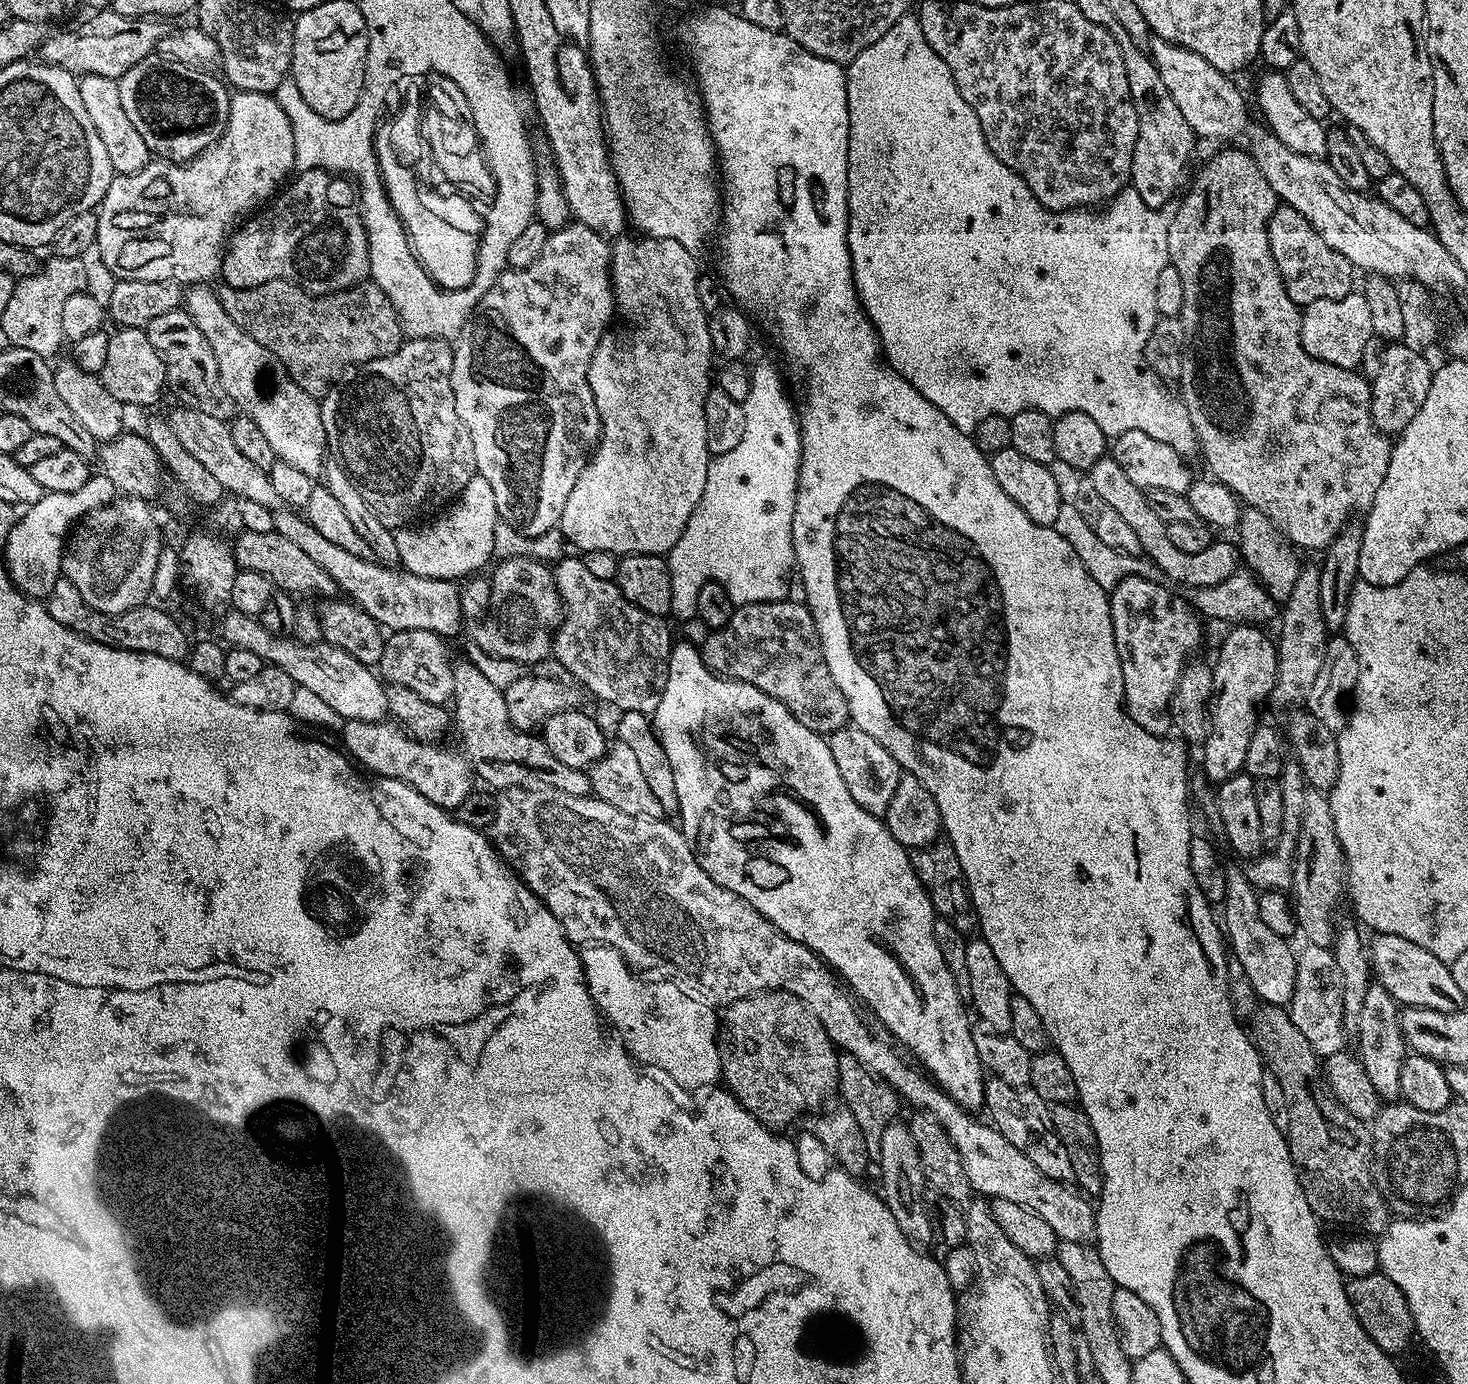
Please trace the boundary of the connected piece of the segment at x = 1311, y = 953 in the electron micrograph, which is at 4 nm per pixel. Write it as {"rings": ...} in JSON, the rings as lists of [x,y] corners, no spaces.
{"rings":[[[1303,945],[1304,949],[1296,952],[1296,981],[1292,1000],[1286,1005],[1290,1018],[1298,1030],[1310,1042],[1316,1055],[1323,1058],[1335,1052],[1345,1051],[1344,1003],[1342,1002],[1342,974],[1338,974],[1338,962],[1331,948]]]}

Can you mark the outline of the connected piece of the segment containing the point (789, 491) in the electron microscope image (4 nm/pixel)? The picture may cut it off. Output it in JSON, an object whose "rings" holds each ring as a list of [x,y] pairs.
{"rings":[[[772,368],[751,369],[752,381],[750,382],[750,394],[742,401],[744,413],[746,414],[746,430],[742,433],[742,442],[734,446],[734,450],[726,450],[726,454],[712,456],[708,461],[706,470],[706,486],[702,490],[702,498],[690,514],[690,522],[686,522],[686,530],[678,538],[678,542],[673,546],[672,551],[667,553],[666,559],[670,570],[670,606],[671,615],[677,616],[680,622],[691,621],[696,614],[696,603],[698,602],[698,590],[709,582],[721,584],[726,590],[726,594],[732,599],[733,605],[753,604],[754,602],[774,602],[785,599],[788,592],[788,575],[793,575],[796,555],[792,545],[792,519],[794,518],[794,506],[796,505],[796,483],[800,473],[800,422],[797,409],[794,404],[788,401],[788,392],[784,389],[784,384],[780,381],[780,376]]]}

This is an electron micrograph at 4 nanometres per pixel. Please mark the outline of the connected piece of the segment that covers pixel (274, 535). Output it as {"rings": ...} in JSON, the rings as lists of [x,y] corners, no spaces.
{"rings":[[[241,531],[235,540],[236,545],[231,545],[230,551],[236,558],[237,569],[249,568],[258,574],[266,574],[273,586],[289,594],[313,592],[316,598],[332,598],[337,595],[334,578],[330,578],[330,574],[326,574],[326,570],[322,570],[318,562],[313,562],[295,542],[290,542],[290,538],[282,538],[282,534],[275,531],[266,534]]]}

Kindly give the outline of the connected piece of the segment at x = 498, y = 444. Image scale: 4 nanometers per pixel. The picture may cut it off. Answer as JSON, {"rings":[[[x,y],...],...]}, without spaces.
{"rings":[[[569,222],[563,228],[557,228],[549,235],[546,250],[538,257],[538,262],[525,268],[508,268],[500,273],[500,277],[482,294],[482,298],[473,308],[468,321],[462,326],[460,335],[455,337],[452,350],[452,389],[454,390],[454,406],[458,410],[458,418],[470,430],[470,442],[474,442],[474,458],[476,471],[486,482],[490,482],[490,490],[494,490],[497,517],[503,523],[514,526],[527,536],[546,534],[546,530],[557,527],[562,518],[562,510],[566,506],[566,498],[570,498],[570,490],[574,490],[574,482],[578,482],[578,474],[588,465],[600,442],[600,415],[594,402],[594,394],[590,390],[588,371],[590,358],[594,358],[594,350],[598,342],[609,331],[614,316],[614,297],[612,295],[612,244],[600,236],[590,226]]]}

